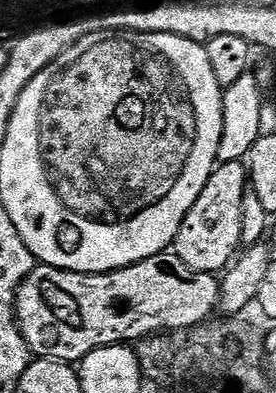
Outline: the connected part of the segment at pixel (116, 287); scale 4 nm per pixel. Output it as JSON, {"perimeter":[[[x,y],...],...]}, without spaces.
{"perimeter":[[[167,249],[130,267],[121,267],[118,271],[103,275],[85,275],[45,265],[35,266],[33,273],[16,292],[16,314],[18,328],[30,346],[31,356],[58,359],[74,365],[101,347],[130,345],[146,335],[197,327],[219,310],[221,297],[222,288],[217,274],[192,269],[192,265],[184,265],[184,261],[180,261],[173,250]]]}

